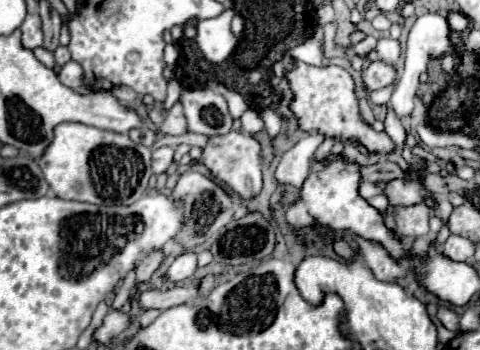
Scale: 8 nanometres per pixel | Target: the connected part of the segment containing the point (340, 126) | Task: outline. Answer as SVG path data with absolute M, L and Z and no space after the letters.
M294 59L294 67L286 73L286 81L292 91L292 101L288 107L294 113L300 131L304 133L316 131L322 133L324 137L334 137L340 141L354 139L360 145L364 145L368 153L392 153L396 149L394 141L386 135L386 131L374 131L370 125L362 121L358 111L354 81L350 73L344 71L342 67L336 65L314 67Z

